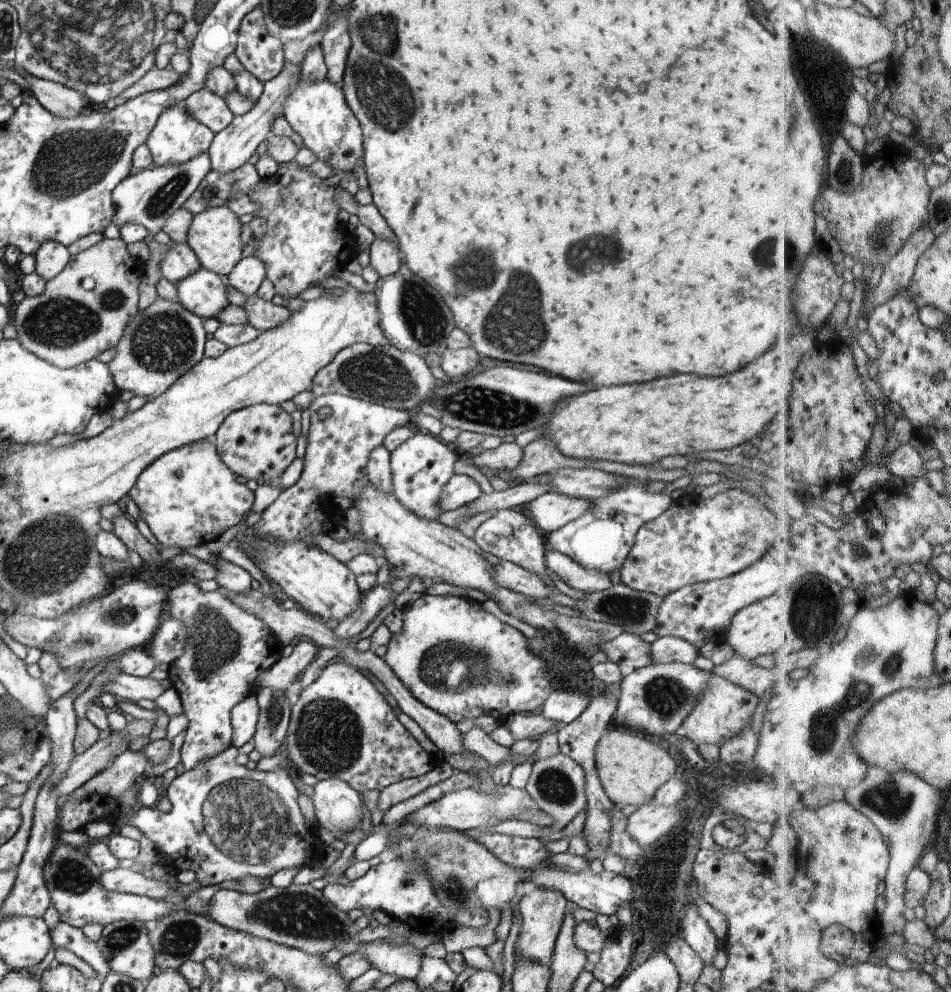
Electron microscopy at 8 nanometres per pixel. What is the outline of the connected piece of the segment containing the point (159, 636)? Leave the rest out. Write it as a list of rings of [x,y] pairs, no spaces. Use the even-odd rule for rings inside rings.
[[[168,618],[158,626],[146,647],[146,653],[158,664],[171,664],[184,654],[186,644],[186,628],[180,620]]]

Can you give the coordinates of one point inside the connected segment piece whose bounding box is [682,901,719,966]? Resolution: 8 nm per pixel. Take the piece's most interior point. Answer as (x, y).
(698, 934)

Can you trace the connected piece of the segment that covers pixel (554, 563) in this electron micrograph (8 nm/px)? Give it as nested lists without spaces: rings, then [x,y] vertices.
[[[549,548],[545,552],[545,564],[556,573],[564,583],[585,593],[604,591],[613,586],[610,575],[598,570],[586,570],[572,558]]]

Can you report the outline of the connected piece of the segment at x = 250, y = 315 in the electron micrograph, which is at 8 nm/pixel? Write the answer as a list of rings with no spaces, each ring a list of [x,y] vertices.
[[[257,295],[248,296],[242,308],[246,312],[249,324],[259,332],[272,330],[290,318],[290,312],[284,304],[276,306],[272,302],[258,298]]]

